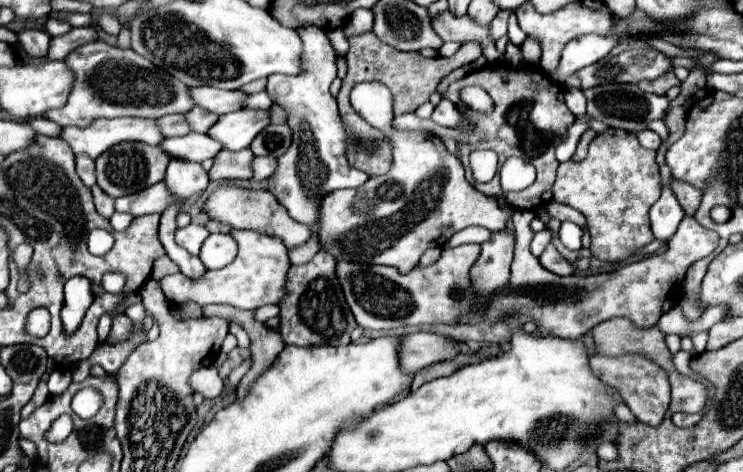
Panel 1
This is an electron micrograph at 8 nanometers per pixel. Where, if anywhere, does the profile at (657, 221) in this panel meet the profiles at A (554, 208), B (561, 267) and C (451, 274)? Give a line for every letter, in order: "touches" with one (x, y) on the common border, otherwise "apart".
A: apart
B: apart
C: touches (676, 229)

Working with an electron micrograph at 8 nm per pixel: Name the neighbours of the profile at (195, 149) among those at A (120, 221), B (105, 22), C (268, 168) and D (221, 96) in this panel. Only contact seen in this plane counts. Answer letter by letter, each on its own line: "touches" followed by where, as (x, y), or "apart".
A: apart
B: apart
C: apart
D: apart

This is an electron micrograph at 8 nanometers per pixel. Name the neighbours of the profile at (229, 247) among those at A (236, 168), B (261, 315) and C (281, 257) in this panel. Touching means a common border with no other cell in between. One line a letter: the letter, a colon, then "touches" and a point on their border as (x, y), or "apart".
A: apart
B: apart
C: touches (233, 258)

